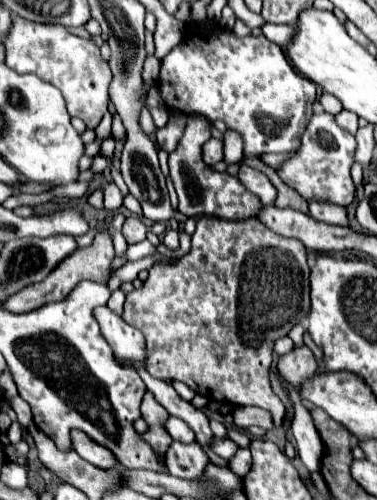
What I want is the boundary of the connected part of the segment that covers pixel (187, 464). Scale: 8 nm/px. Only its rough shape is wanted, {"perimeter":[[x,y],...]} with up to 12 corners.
{"perimeter":[[173,442],[165,454],[171,476],[202,476],[209,458],[199,444]]}

